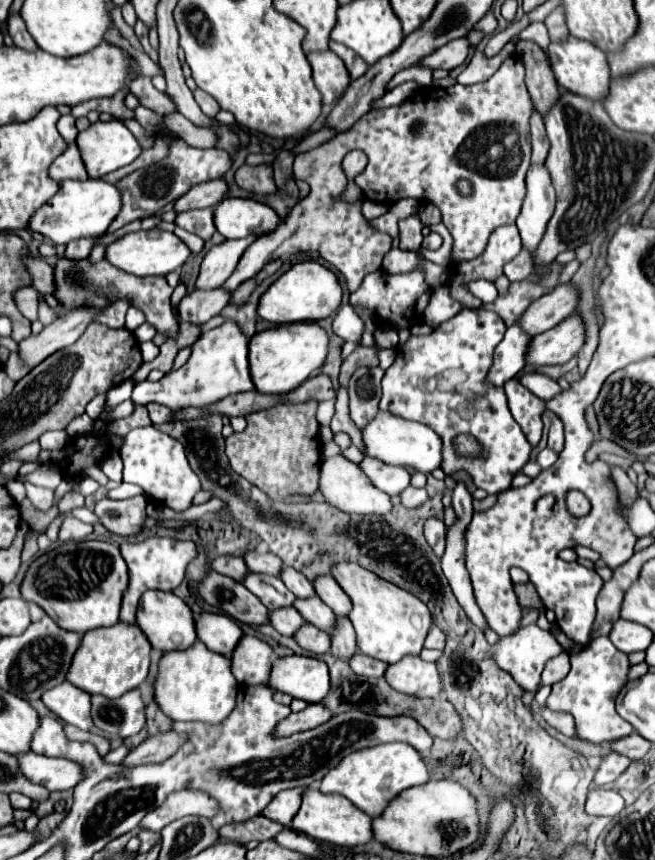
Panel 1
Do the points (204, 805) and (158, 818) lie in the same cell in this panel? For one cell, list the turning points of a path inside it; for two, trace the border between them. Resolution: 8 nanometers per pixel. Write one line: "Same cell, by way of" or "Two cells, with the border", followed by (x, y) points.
Same cell, by way of (180, 810)

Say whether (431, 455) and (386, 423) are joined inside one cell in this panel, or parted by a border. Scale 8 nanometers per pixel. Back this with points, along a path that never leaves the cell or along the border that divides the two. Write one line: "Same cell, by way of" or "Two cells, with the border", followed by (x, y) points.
Same cell, by way of (407, 452)

